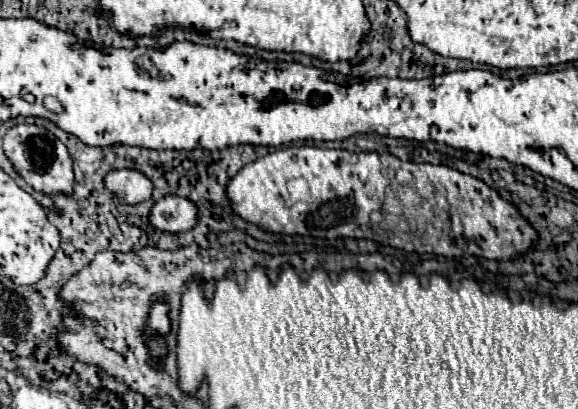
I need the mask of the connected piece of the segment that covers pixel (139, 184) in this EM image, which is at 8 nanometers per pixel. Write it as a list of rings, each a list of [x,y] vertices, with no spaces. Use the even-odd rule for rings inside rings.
[[[129,168],[111,170],[105,176],[105,184],[117,196],[117,200],[125,204],[139,204],[143,200],[149,200],[153,192],[151,180],[143,172]]]

